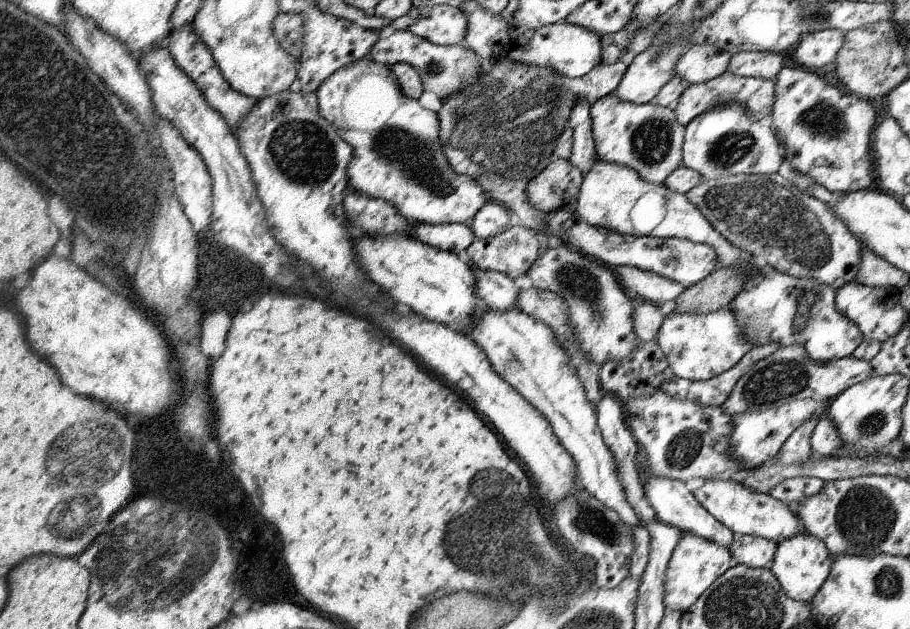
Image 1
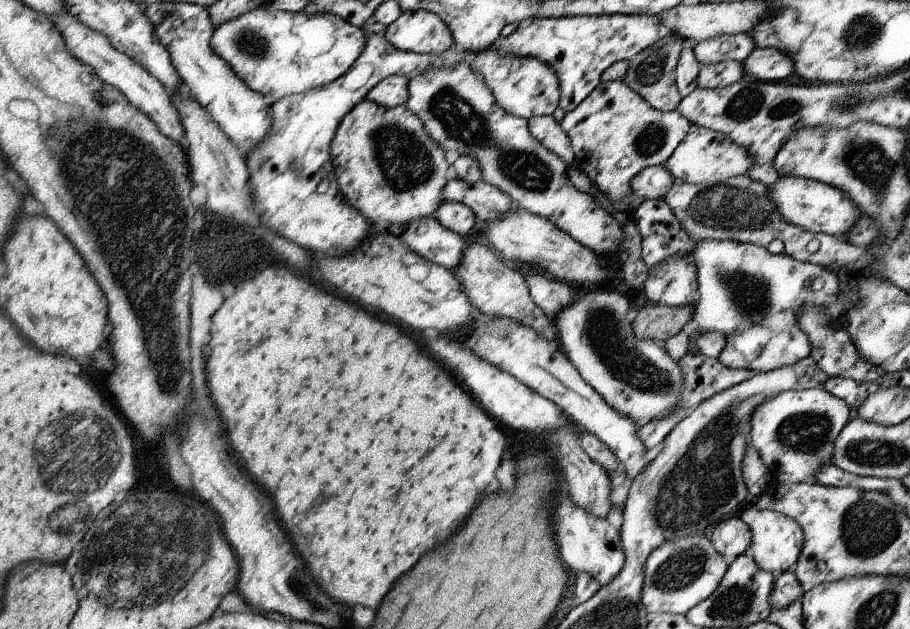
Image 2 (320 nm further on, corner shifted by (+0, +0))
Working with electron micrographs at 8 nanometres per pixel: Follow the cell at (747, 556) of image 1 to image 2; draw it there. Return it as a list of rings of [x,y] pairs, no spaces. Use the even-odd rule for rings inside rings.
[[[727,518],[712,530],[712,543],[729,565],[737,556],[748,553],[751,543],[750,527],[740,518]]]

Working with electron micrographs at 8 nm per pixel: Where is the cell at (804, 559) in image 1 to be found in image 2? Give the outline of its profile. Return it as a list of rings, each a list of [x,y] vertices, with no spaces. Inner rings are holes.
[[[753,503],[746,507],[740,518],[750,527],[751,543],[748,553],[758,566],[776,577],[796,568],[805,540],[805,533],[797,519],[770,509],[759,509]]]

